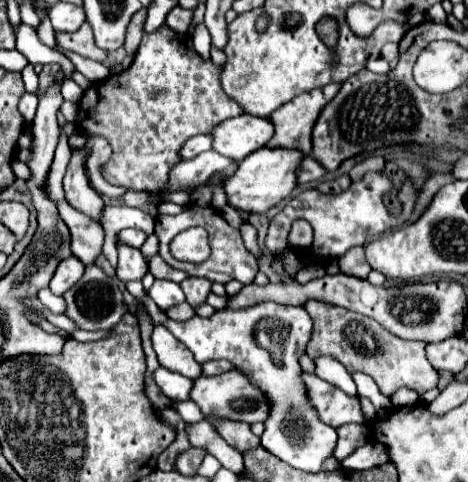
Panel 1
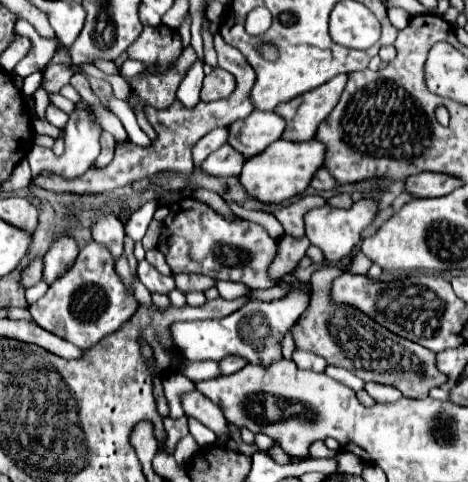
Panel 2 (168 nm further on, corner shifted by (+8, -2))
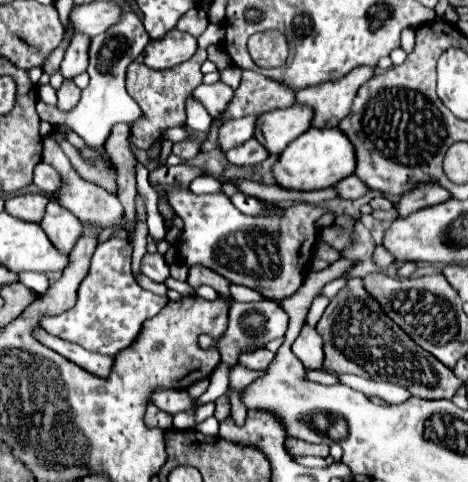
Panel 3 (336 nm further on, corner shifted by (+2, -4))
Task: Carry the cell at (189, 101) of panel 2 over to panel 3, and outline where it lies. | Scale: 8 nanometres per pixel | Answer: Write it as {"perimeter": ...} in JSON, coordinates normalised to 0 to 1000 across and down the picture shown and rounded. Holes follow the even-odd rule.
{"perimeter":[[[419,199],[397,203],[397,257],[415,270],[444,270],[453,257],[444,228]]]}

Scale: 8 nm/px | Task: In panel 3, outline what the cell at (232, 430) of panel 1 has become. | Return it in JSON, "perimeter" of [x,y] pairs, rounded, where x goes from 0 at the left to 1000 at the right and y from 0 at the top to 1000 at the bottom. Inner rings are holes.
{"perimeter":[[[342,809],[329,813],[325,830],[338,846],[346,846],[350,855],[363,859],[380,859],[380,855],[419,855],[423,851],[423,826],[410,826],[402,817],[402,809]]]}

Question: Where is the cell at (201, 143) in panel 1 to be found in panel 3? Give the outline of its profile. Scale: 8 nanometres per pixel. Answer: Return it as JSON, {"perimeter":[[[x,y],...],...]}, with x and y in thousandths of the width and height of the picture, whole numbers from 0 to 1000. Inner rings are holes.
{"perimeter":[[[547,241],[479,253],[466,274],[466,307],[474,315],[487,315],[491,307],[504,307],[526,290],[534,290],[543,278],[543,253],[547,253]]]}

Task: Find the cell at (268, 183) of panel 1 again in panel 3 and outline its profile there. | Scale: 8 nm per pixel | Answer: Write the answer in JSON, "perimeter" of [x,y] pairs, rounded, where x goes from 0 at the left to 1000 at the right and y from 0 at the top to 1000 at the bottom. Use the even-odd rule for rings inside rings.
{"perimeter":[[[662,266],[624,290],[598,320],[581,349],[581,365],[598,390],[611,394],[688,394],[714,386],[722,373],[756,357],[756,307],[722,266]]]}

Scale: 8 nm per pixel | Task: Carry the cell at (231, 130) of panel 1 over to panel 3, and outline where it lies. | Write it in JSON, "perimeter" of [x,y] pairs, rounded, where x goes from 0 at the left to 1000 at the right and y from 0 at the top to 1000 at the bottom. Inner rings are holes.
{"perimeter":[[[624,216],[615,224],[551,241],[547,261],[560,278],[564,307],[577,320],[598,320],[611,299],[662,266],[662,241],[667,232],[650,216]]]}

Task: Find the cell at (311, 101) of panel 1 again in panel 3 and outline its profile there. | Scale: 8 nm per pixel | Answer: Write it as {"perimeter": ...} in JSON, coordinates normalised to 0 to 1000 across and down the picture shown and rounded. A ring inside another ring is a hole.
{"perimeter":[[[756,141],[731,166],[632,191],[632,212],[667,224],[667,266],[718,266],[744,241],[765,183],[795,158],[795,141]]]}

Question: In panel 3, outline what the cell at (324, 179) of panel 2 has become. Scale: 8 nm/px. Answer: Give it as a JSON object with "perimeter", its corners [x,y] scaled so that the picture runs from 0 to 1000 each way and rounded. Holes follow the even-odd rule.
{"perimeter":[[[748,361],[748,365],[735,369],[735,373],[726,373],[726,378],[714,386],[714,394],[718,394],[722,407],[735,411],[735,415],[761,415],[761,411],[774,411],[774,407],[786,402],[786,390],[782,390],[756,361]]]}

